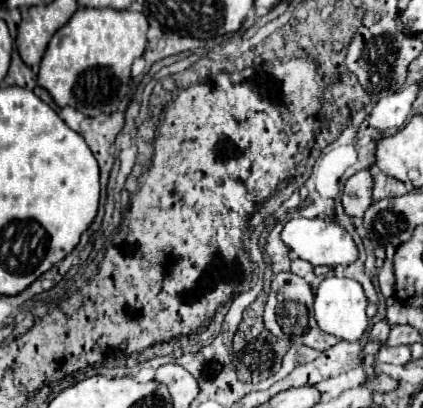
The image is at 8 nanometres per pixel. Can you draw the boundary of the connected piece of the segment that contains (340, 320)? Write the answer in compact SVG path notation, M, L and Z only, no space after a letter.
M326 277L316 291L314 317L322 331L326 331L342 341L354 343L354 341L360 341L364 337L364 333L368 331L366 305L368 305L368 301L366 301L364 289L358 281L346 279L346 277Z

